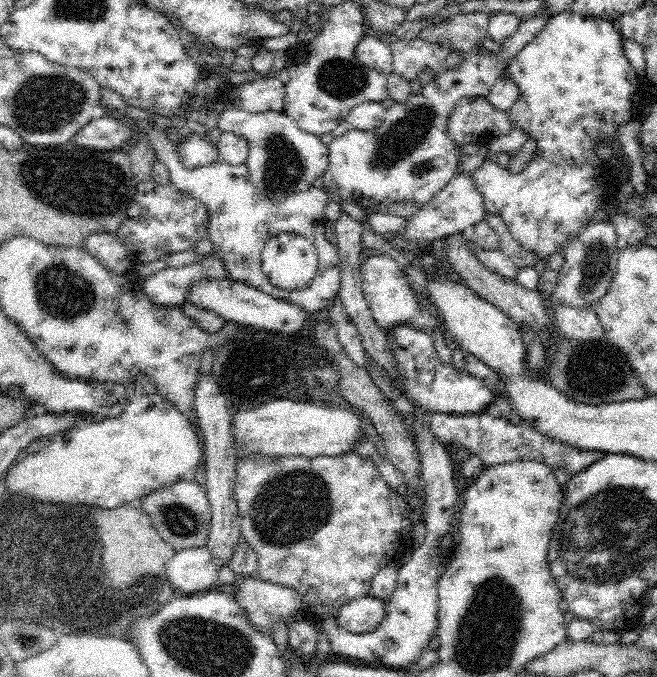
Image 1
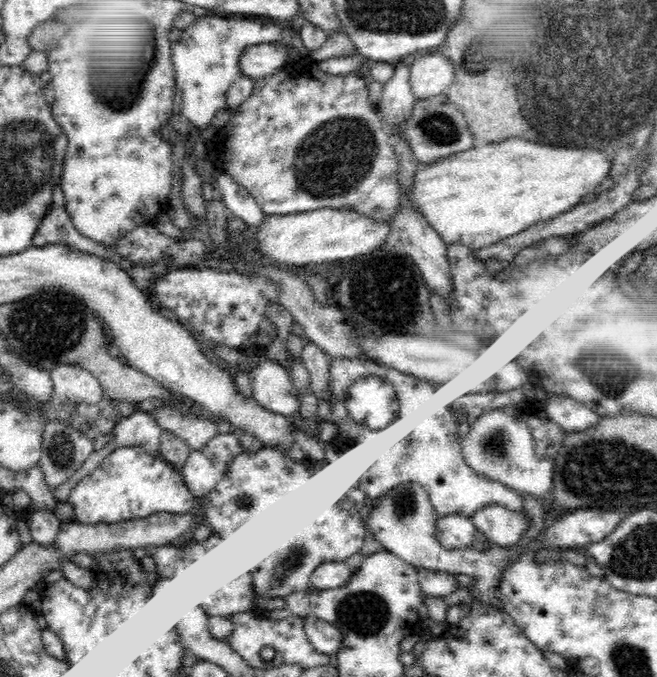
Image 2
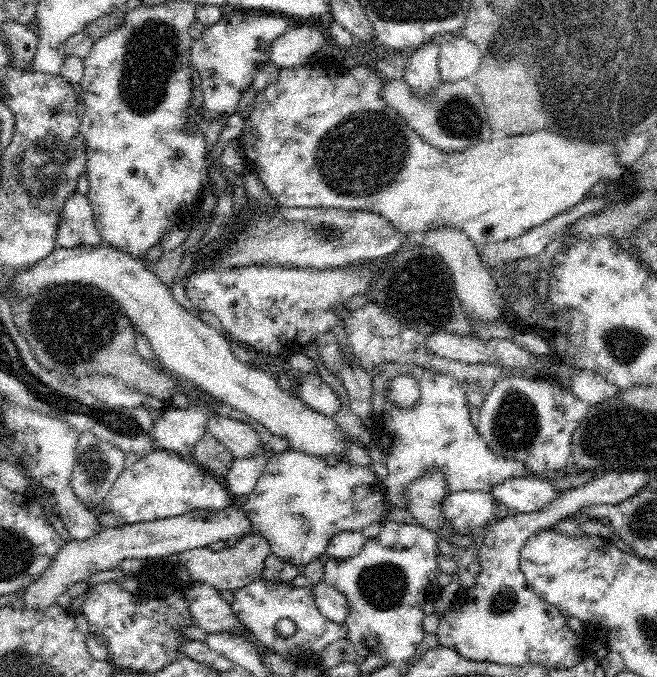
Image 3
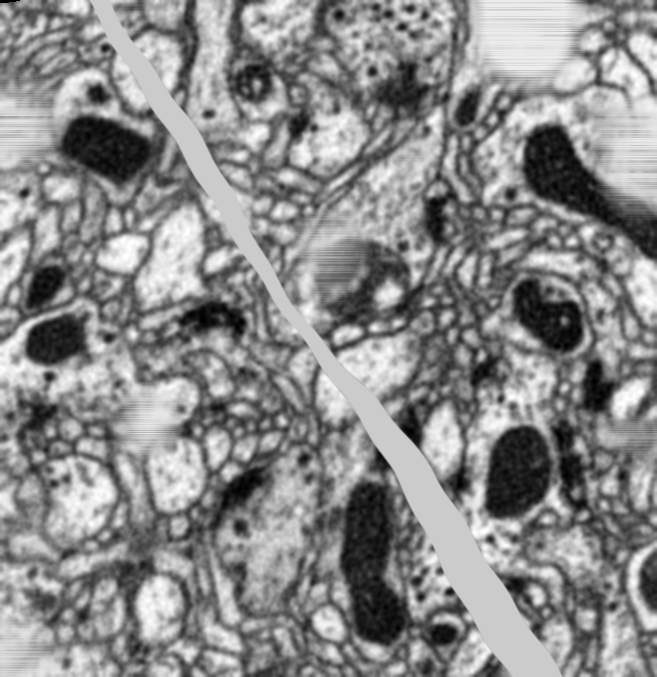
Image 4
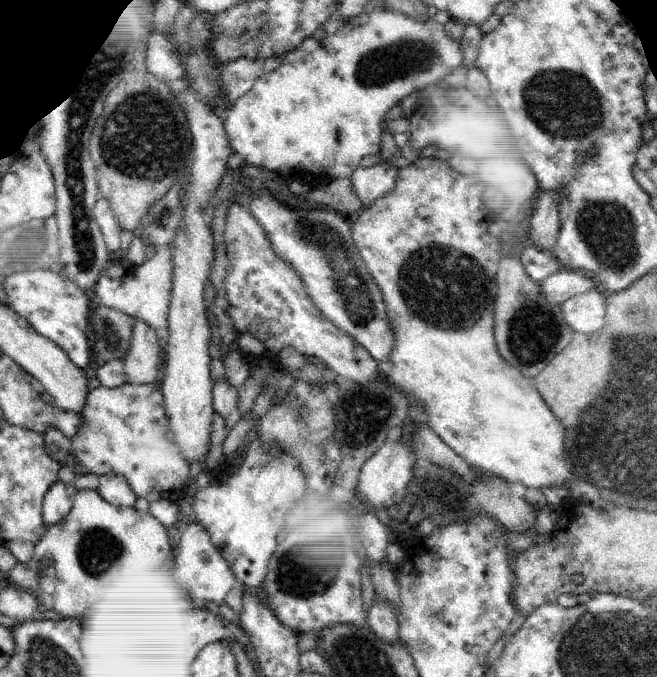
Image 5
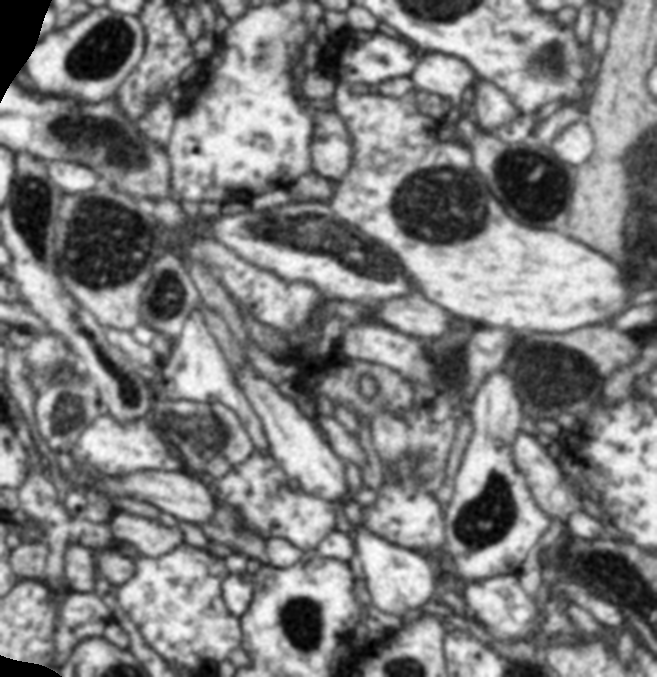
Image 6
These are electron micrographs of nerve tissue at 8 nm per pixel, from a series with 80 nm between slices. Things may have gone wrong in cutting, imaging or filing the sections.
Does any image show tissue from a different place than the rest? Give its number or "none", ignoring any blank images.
4

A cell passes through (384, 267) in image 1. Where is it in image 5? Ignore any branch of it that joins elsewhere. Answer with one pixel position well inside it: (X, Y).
(225, 396)

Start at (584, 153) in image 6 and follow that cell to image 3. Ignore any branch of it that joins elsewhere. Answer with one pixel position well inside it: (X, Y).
(459, 60)

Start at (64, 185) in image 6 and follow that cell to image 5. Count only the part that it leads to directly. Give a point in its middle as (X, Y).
(161, 59)

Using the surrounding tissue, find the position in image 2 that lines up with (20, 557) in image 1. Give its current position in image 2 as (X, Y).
(601, 76)

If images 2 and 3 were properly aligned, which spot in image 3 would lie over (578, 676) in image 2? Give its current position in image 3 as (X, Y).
(594, 639)

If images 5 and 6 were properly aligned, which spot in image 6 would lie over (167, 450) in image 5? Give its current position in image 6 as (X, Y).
(303, 493)

